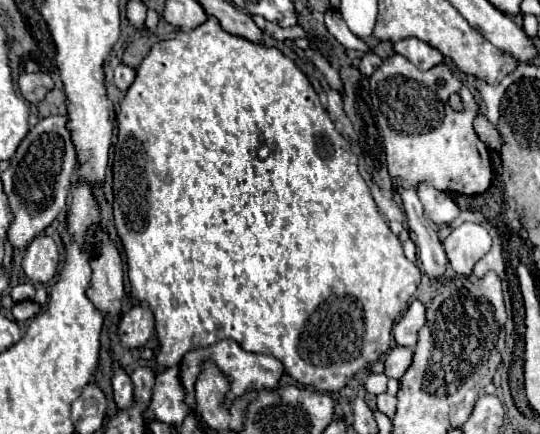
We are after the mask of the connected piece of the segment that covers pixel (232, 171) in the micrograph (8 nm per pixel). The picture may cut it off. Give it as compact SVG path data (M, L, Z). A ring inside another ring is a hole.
M207 18L201 26L191 30L191 34L179 34L175 40L161 40L151 48L137 68L135 82L121 100L117 130L112 205L115 228L127 256L131 294L147 304L155 316L155 330L161 342L157 364L161 368L179 364L189 350L231 338L247 352L263 352L279 358L299 384L313 386L319 392L335 392L341 390L355 372L367 368L389 350L393 322L399 312L407 308L409 298L419 286L421 272L405 258L399 238L385 224L369 186L357 170L357 156L351 152L349 142L335 130L311 82L291 58L285 58L277 48L265 48L263 44L227 34L215 18ZM261 146L273 150L265 160L257 156Z

